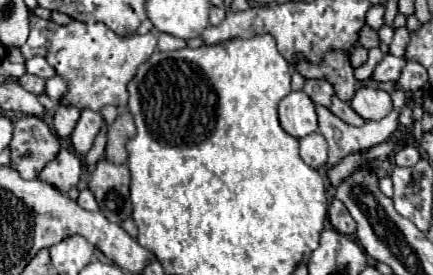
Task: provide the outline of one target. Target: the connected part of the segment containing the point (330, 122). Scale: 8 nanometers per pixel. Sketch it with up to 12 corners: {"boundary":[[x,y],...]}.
{"boundary":[[391,92],[393,112],[379,122],[349,126],[317,106],[319,132],[329,144],[327,168],[347,154],[387,142],[405,104]]}

